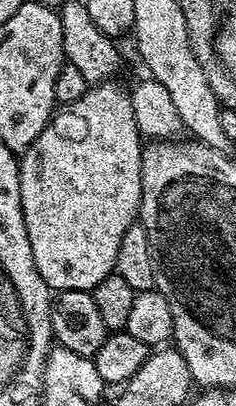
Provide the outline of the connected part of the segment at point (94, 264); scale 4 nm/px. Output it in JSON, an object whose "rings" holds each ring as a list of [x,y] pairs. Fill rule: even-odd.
{"rings":[[[103,82],[87,87],[86,92],[76,98],[76,102],[59,107],[51,116],[44,130],[26,147],[21,153],[18,161],[18,173],[20,174],[20,206],[24,214],[24,226],[28,230],[28,242],[32,246],[32,258],[36,262],[36,270],[40,270],[40,278],[55,293],[67,292],[68,290],[80,290],[90,292],[97,284],[104,282],[114,272],[116,254],[120,254],[120,241],[124,234],[139,219],[142,207],[142,149],[144,147],[144,137],[136,126],[136,118],[132,114],[132,102],[130,93],[124,87],[114,84],[115,82]]]}

